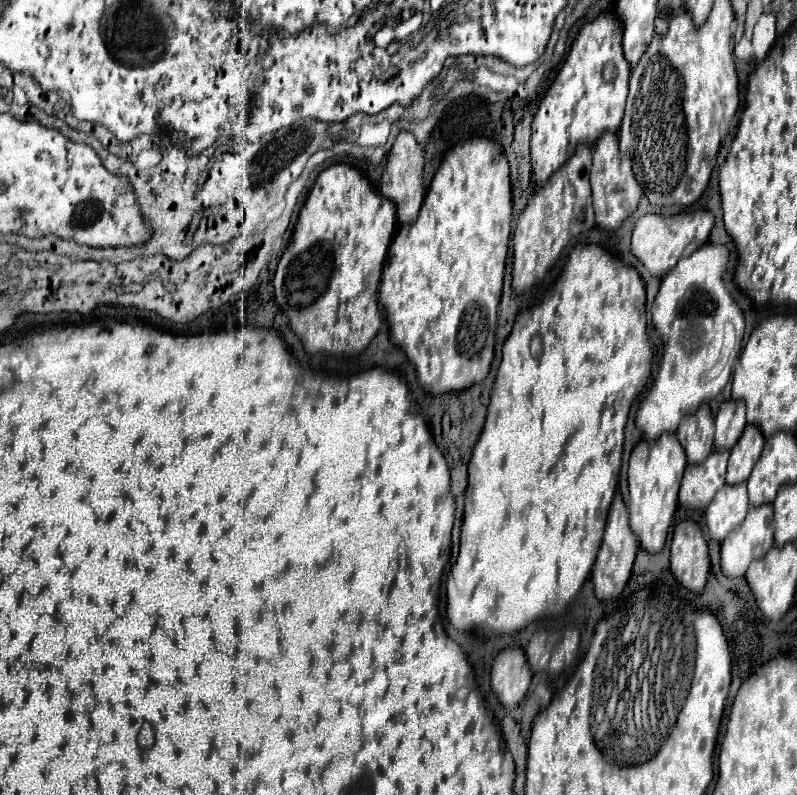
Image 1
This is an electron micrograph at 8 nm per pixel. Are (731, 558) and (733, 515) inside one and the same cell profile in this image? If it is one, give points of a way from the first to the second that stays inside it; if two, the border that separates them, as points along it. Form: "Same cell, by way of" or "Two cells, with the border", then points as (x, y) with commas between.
Two cells, with the border (721, 544), (732, 531), (740, 528), (750, 507)

